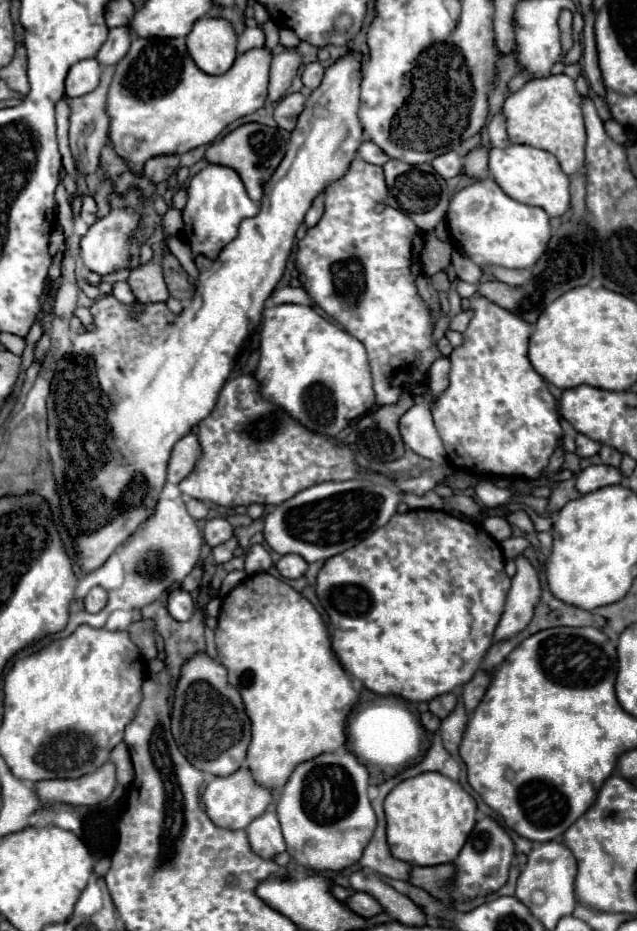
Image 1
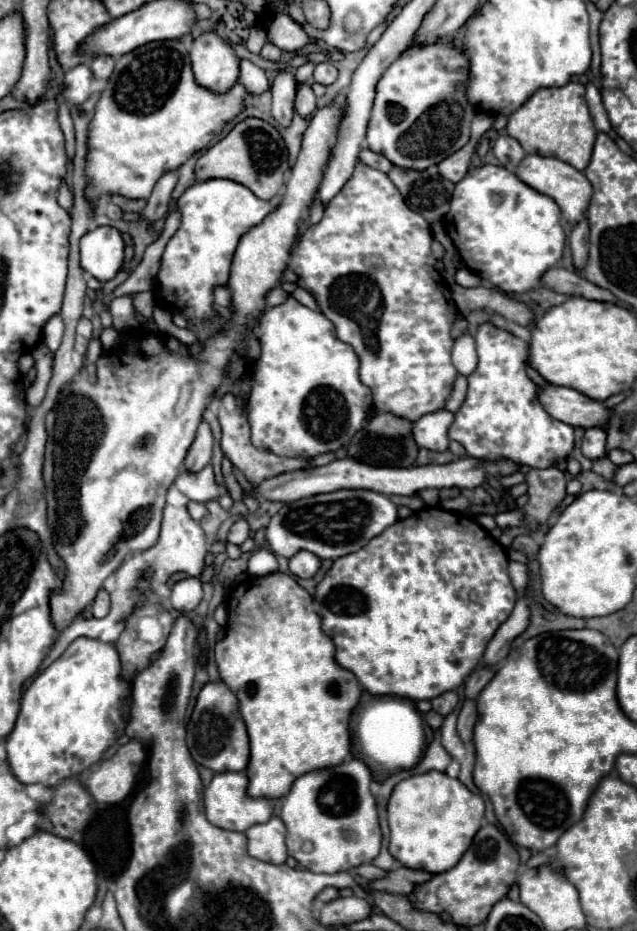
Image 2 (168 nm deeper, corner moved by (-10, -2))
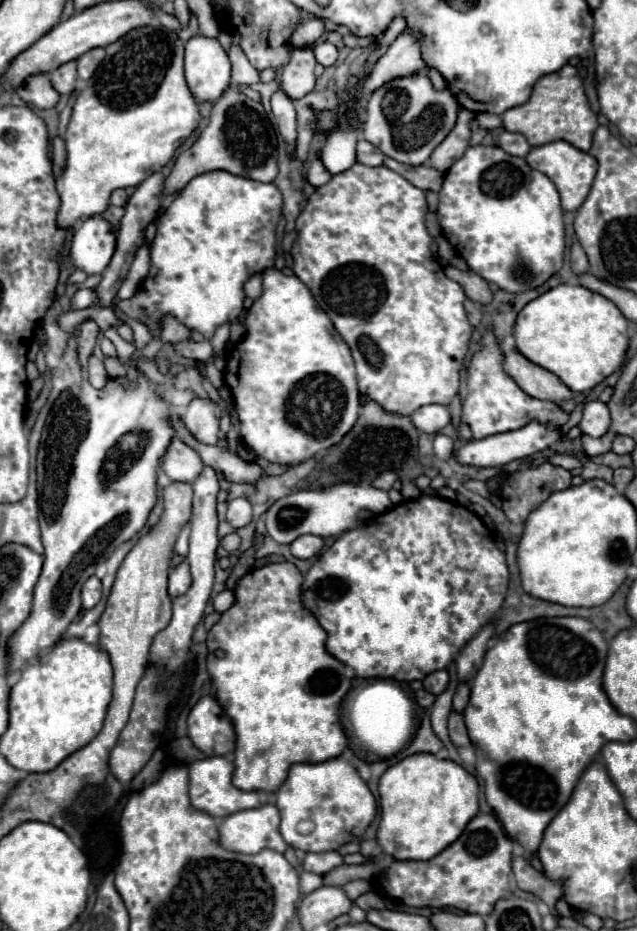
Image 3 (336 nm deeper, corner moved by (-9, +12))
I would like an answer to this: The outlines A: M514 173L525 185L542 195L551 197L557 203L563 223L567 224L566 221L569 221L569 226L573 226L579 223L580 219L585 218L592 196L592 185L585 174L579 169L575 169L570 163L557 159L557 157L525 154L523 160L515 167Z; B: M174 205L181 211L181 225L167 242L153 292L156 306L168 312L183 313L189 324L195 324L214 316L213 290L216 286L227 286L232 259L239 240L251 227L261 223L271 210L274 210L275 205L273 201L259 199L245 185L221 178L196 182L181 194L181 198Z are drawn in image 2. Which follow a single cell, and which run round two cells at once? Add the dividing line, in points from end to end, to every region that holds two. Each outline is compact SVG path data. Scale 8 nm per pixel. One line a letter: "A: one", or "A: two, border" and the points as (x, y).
A: one
B: one

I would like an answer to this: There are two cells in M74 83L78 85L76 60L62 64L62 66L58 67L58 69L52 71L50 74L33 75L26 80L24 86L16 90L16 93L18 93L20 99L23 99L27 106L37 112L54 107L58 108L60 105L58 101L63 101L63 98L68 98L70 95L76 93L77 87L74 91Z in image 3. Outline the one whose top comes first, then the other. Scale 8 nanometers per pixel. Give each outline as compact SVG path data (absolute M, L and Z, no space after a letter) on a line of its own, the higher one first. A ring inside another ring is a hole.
M68 61L62 64L58 69L52 71L49 74L50 84L62 98L68 98L70 95L74 95L77 91L77 87L74 91L74 83L78 85L77 80L77 63L75 61Z
M38 74L26 80L24 86L16 90L20 99L34 111L58 108L62 96L50 84L49 74Z

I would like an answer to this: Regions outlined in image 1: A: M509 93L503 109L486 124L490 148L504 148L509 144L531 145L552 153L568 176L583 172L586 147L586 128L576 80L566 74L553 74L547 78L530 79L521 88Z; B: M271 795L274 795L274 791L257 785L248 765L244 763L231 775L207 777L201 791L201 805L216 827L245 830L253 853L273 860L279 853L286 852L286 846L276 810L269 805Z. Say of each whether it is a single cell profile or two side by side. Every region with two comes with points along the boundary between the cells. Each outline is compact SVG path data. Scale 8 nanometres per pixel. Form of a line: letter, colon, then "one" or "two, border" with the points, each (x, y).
A: two, border (502, 111), (506, 134), (510, 143)
B: two, border (269, 808), (255, 817), (245, 829)

